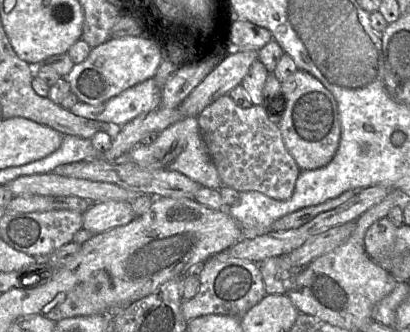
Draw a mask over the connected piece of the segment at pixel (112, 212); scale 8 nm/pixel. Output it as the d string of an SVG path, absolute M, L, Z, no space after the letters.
M95 202L83 213L82 228L96 235L124 226L133 221L135 217L131 202Z

